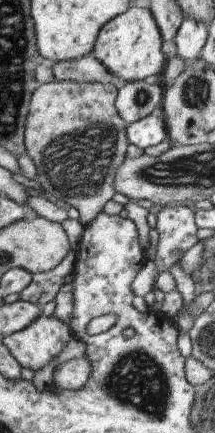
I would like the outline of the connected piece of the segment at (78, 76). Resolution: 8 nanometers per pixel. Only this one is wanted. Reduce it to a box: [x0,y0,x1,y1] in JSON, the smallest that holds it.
[47,55,114,83]

